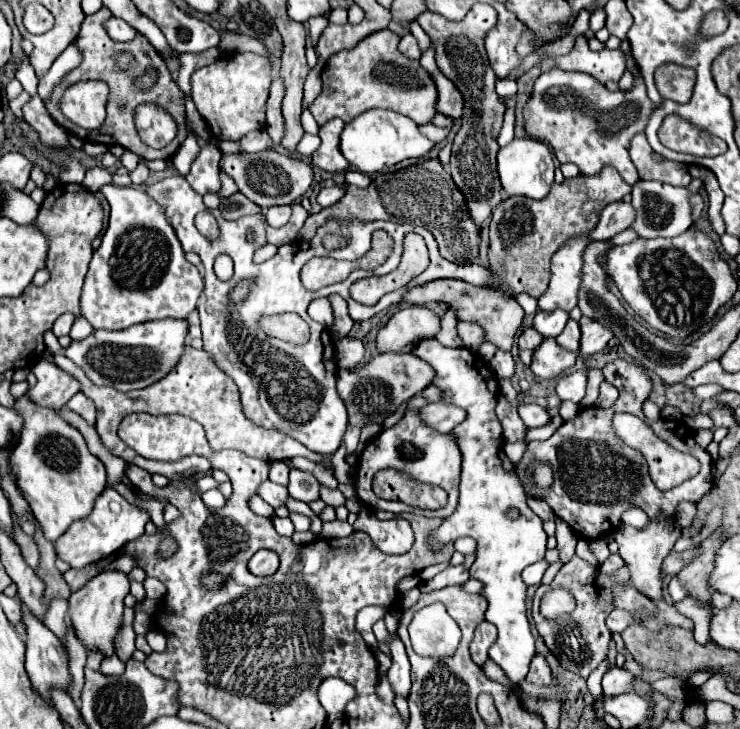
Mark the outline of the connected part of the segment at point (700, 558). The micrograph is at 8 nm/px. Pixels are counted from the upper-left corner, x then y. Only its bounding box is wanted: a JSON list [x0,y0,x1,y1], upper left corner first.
[678,533,724,603]

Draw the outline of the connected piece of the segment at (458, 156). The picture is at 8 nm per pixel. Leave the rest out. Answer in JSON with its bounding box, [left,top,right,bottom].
[418,5,504,231]

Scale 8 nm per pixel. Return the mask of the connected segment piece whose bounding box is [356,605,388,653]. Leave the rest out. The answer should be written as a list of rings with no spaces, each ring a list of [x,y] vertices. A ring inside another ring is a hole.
[[[374,605],[374,607],[364,607],[364,609],[360,609],[360,613],[358,613],[358,617],[356,617],[356,629],[358,629],[358,633],[364,637],[364,641],[368,643],[368,647],[370,647],[374,653],[378,651],[378,641],[376,641],[376,637],[374,637],[374,633],[372,633],[372,625],[382,619],[386,613],[388,613],[386,607],[376,607],[376,605]]]

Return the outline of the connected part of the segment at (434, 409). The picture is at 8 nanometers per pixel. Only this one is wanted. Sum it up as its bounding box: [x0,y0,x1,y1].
[422,401,466,433]

